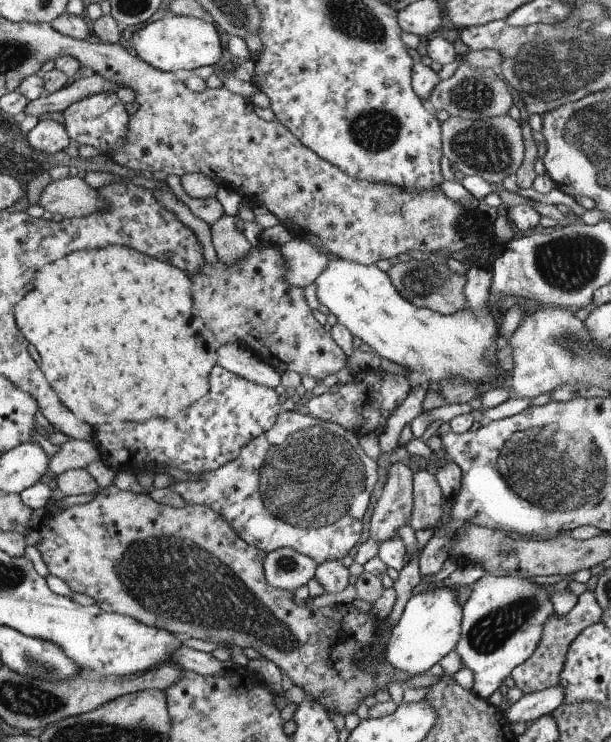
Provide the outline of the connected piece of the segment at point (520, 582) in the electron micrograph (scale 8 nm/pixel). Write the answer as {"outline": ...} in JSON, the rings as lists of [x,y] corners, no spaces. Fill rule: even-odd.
{"outline":[[[507,574],[501,577],[483,575],[470,585],[469,598],[461,608],[461,634],[454,650],[463,667],[473,672],[471,690],[482,699],[488,699],[497,691],[501,680],[537,648],[543,624],[555,614],[549,597],[557,590],[541,590],[543,585]]]}

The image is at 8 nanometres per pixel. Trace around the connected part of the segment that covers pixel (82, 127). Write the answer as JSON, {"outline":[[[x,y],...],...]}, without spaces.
{"outline":[[[103,92],[81,98],[79,102],[73,102],[62,110],[61,118],[63,118],[62,126],[70,140],[79,145],[91,146],[103,155],[108,156],[125,144],[129,114],[125,112],[125,106],[119,101],[115,92]]]}

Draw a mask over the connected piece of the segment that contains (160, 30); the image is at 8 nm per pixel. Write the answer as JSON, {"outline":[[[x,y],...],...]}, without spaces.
{"outline":[[[170,13],[141,26],[129,38],[127,45],[128,49],[134,50],[137,58],[145,64],[176,75],[191,72],[199,66],[211,66],[221,57],[219,38],[211,20],[205,22],[199,18]]]}

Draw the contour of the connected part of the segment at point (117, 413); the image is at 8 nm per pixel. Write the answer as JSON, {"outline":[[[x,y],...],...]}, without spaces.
{"outline":[[[109,244],[105,248],[77,250],[77,252],[71,252],[71,254],[65,254],[61,258],[53,260],[51,264],[45,264],[41,270],[35,272],[31,289],[27,290],[27,294],[13,306],[13,316],[23,338],[29,344],[33,344],[33,348],[39,354],[41,360],[39,368],[42,370],[49,388],[55,393],[59,402],[79,420],[85,421],[85,424],[94,428],[97,424],[147,422],[151,418],[173,418],[175,413],[181,412],[183,408],[191,406],[201,396],[207,394],[209,372],[211,366],[216,364],[215,350],[219,346],[217,340],[213,338],[213,334],[205,328],[205,324],[197,316],[193,316],[191,310],[193,300],[187,292],[189,284],[191,282],[186,273],[173,264],[161,262],[147,254],[141,254],[129,246]]]}

